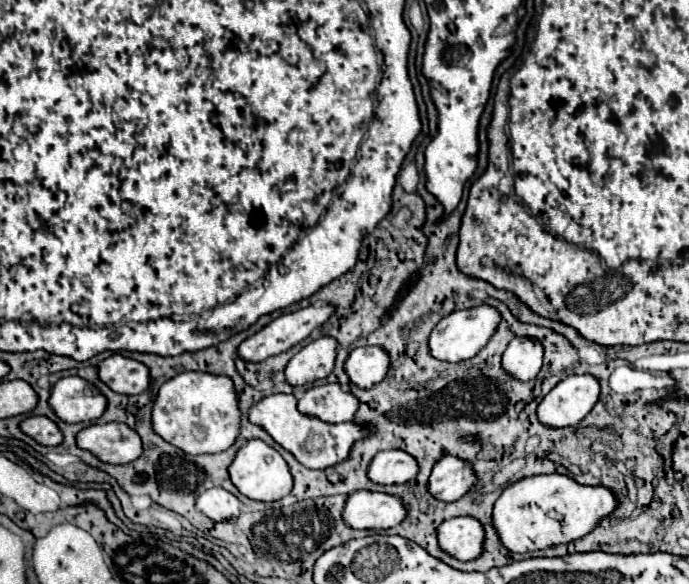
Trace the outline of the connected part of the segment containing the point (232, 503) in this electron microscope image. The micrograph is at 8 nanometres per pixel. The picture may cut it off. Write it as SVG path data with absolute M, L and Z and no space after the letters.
M212 487L198 497L198 509L212 521L234 521L240 515L240 499L222 487Z

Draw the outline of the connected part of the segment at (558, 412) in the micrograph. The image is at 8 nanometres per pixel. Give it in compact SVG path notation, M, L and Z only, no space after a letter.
M570 375L538 405L538 419L548 427L570 427L592 411L598 397L600 381L594 375Z

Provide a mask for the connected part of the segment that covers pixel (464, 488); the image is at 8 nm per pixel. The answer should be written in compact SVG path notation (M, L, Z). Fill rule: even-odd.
M446 455L434 465L430 493L440 501L458 501L476 485L476 481L478 477L468 461Z

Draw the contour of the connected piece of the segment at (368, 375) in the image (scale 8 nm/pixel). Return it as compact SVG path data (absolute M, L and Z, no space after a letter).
M358 347L346 359L346 373L358 387L380 383L390 367L390 357L382 347Z

